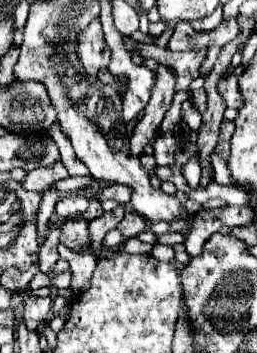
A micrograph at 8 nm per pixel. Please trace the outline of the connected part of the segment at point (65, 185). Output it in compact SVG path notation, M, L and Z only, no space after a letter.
M86 175L86 177L66 177L62 181L58 181L58 189L62 193L76 193L78 189L82 187L88 187L92 183L92 177Z

